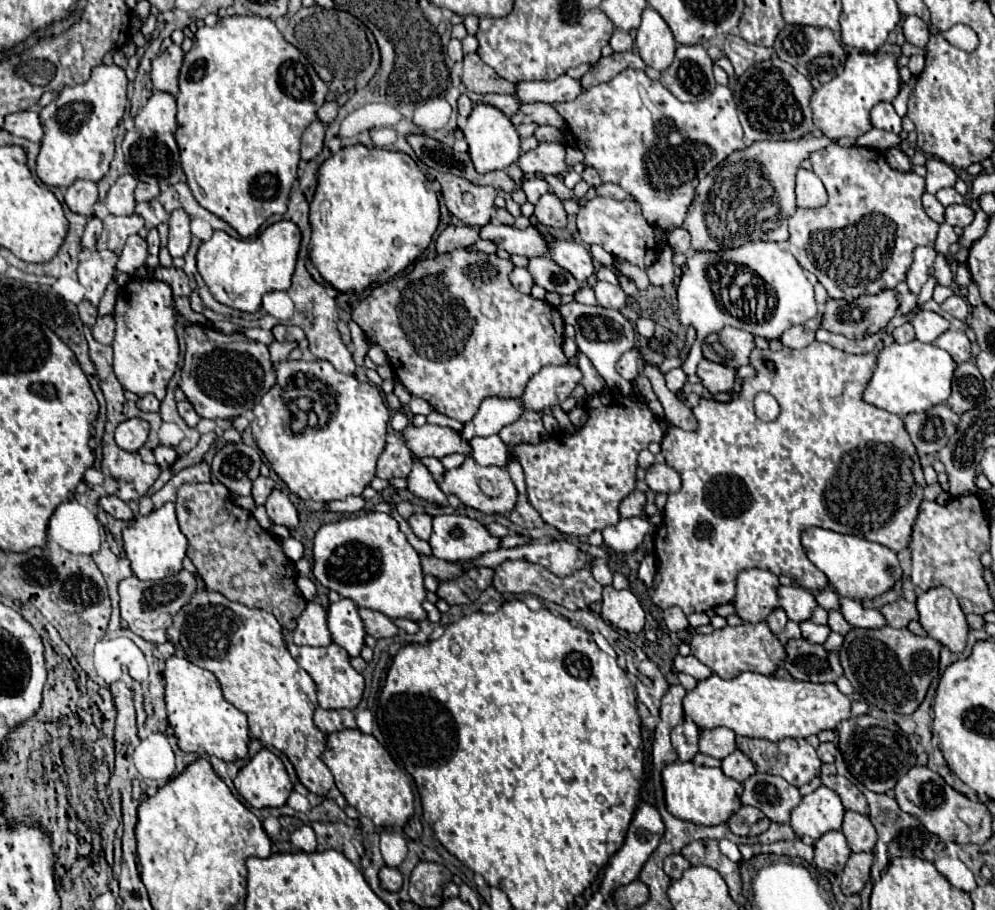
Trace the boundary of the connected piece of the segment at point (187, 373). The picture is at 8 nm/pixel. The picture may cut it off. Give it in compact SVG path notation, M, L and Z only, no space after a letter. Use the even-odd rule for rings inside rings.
M189 324L185 328L185 366L181 368L181 382L179 388L183 390L185 398L193 404L195 412L201 418L227 418L233 420L249 410L261 400L261 396L273 388L275 384L275 370L269 360L269 350L265 344L249 340L243 334L223 334L207 326Z

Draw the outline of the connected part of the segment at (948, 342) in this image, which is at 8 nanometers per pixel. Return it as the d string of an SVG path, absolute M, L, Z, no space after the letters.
M949 328L947 332L943 332L943 334L935 340L935 346L947 350L957 364L967 362L967 360L971 358L971 342L969 342L969 338L967 338L961 330L957 330L957 328Z

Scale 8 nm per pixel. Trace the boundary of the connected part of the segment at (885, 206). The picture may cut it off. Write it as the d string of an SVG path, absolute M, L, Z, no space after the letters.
M829 144L811 158L813 172L823 182L829 200L825 206L815 210L797 208L795 216L789 218L789 250L797 262L817 276L827 290L829 298L853 300L861 294L879 294L887 288L895 288L905 280L905 272L913 260L913 248L933 246L939 224L933 222L923 206L921 196L925 192L925 180L915 172L893 170L881 152L861 146L839 146Z

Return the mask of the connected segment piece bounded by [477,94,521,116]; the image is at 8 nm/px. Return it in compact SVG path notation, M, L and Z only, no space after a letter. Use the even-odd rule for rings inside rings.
M485 94L477 102L489 104L493 108L501 110L505 116L513 116L513 112L517 112L517 108L521 106L521 104L517 104L517 100L513 100L513 96L501 96L501 94Z

